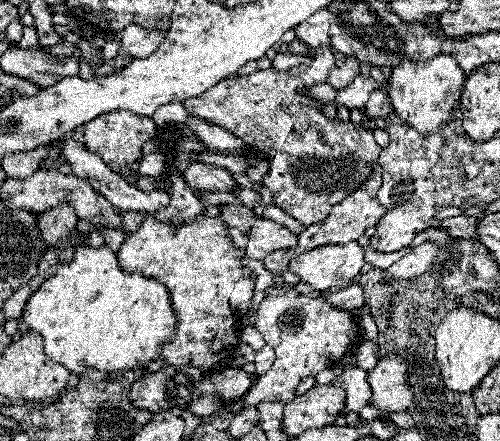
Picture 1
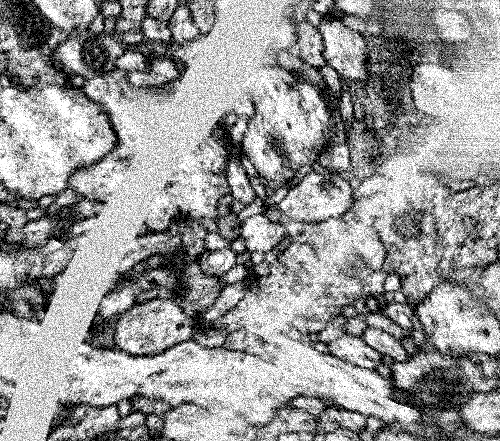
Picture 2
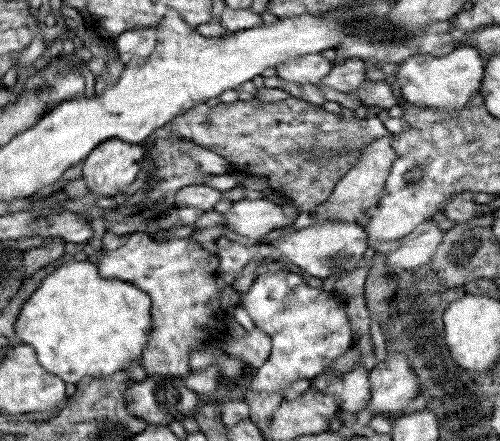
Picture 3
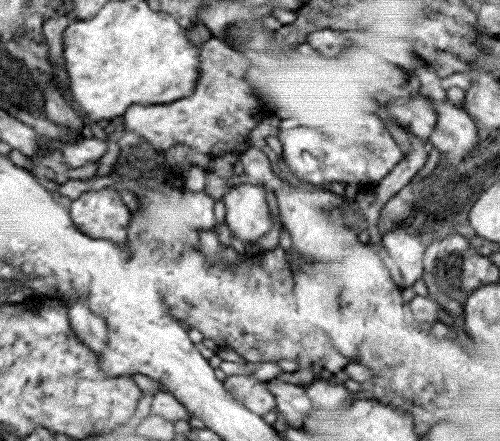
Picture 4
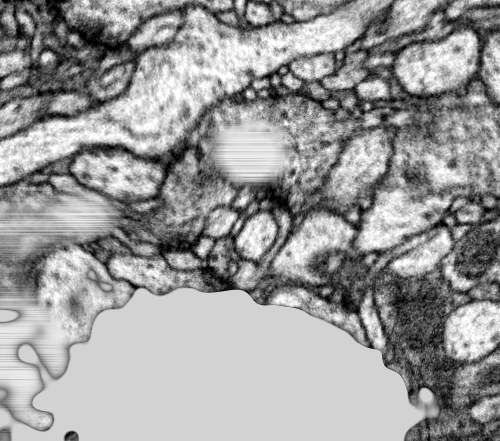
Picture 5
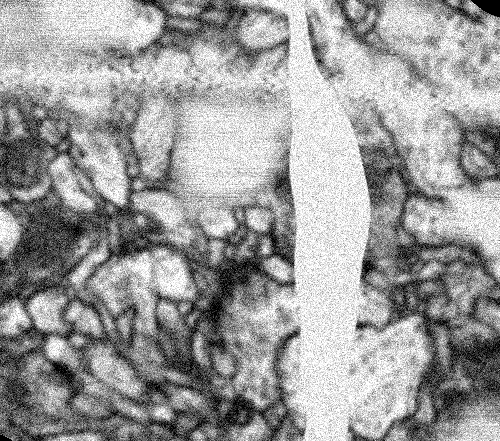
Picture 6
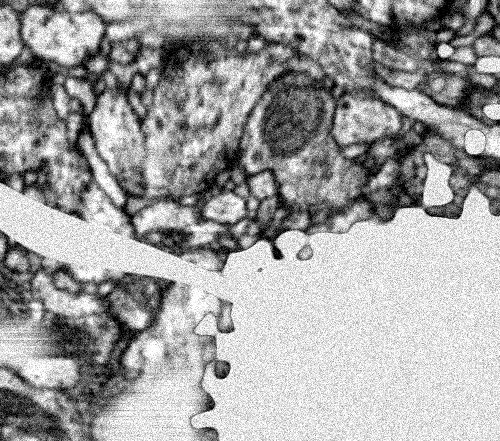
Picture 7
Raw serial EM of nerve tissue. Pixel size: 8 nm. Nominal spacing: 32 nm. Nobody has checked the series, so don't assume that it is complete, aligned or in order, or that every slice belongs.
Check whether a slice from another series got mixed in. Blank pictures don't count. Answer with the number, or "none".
none

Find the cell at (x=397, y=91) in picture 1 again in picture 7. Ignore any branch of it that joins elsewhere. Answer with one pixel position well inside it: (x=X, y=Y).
(x=68, y=38)

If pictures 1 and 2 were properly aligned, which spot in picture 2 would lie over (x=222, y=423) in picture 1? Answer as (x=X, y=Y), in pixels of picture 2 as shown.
(x=140, y=36)

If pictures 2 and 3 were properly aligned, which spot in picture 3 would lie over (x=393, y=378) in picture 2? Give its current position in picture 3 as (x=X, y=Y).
(x=334, y=47)

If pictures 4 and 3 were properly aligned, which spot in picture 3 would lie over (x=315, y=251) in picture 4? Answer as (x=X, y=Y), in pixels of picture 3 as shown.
(x=336, y=224)

